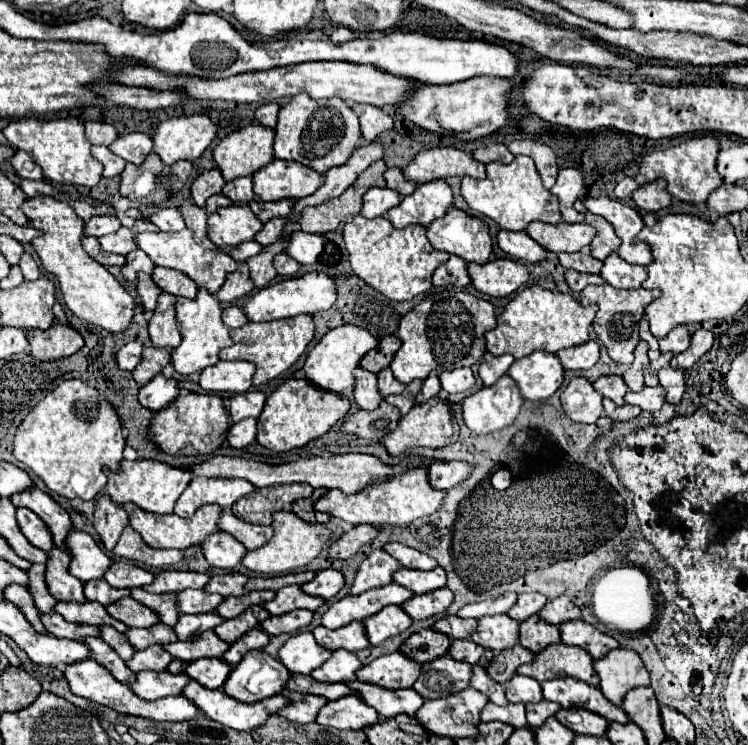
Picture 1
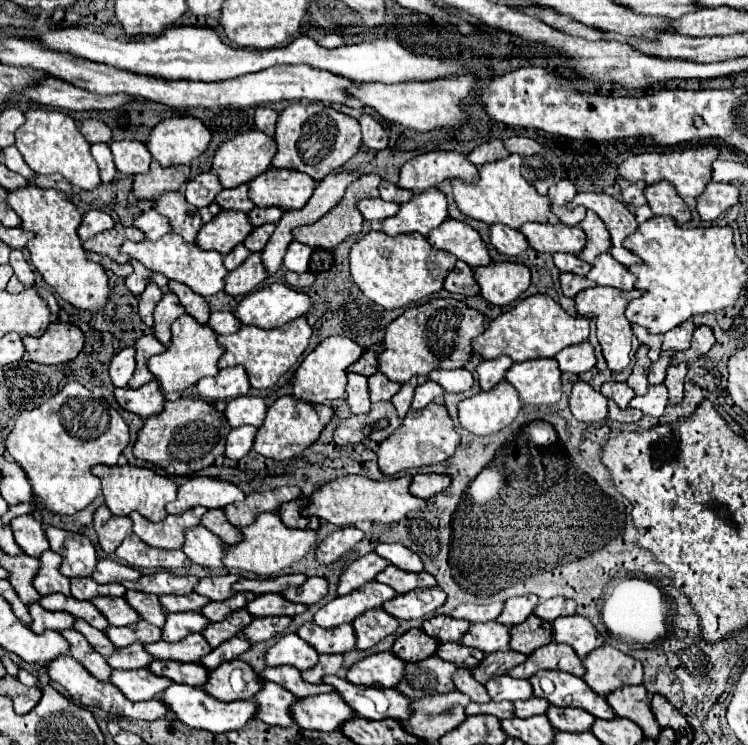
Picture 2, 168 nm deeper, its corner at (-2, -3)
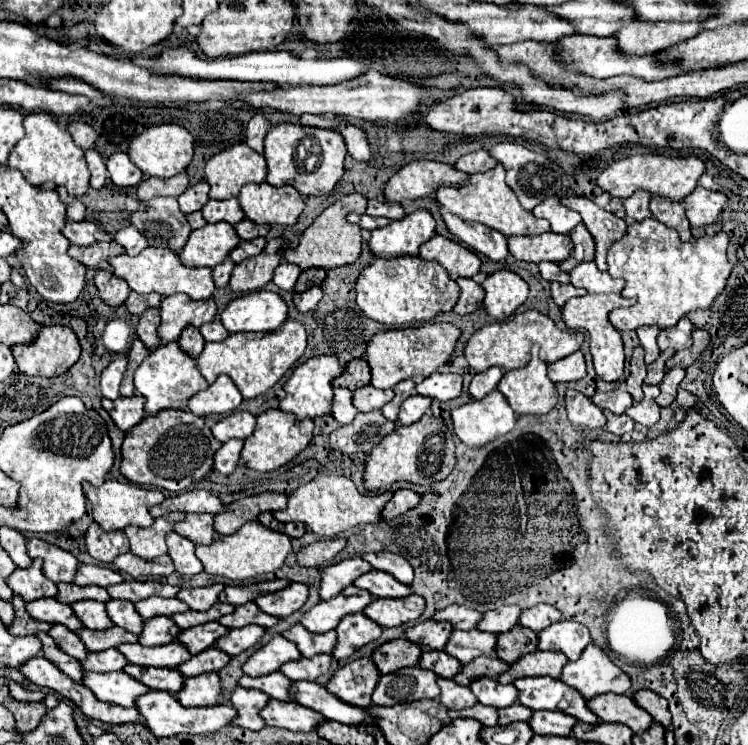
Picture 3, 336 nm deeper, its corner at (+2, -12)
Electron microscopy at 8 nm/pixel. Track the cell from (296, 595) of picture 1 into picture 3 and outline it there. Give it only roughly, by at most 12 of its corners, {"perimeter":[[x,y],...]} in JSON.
{"perimeter":[[254,602],[236,606],[218,622],[226,628],[258,624],[262,628],[278,624]]}

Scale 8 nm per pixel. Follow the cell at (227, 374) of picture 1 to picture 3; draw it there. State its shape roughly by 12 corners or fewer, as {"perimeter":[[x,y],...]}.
{"perimeter":[[230,376],[188,400],[196,416],[230,414],[242,396]]}

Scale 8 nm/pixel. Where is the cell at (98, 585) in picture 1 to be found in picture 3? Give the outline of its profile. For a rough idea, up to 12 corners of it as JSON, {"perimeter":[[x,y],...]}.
{"perimeter":[[58,584],[58,602],[78,600],[108,602],[110,596],[100,586]]}

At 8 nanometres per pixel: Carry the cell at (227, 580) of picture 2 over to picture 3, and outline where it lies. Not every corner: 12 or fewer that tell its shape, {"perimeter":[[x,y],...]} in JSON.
{"perimeter":[[222,584],[182,588],[176,598],[190,610],[204,612],[216,604]]}

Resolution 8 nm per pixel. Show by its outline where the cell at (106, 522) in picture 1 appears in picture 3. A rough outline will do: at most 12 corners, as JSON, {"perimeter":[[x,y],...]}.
{"perimeter":[[94,522],[86,548],[94,560],[110,564],[128,552],[122,530],[104,532]]}

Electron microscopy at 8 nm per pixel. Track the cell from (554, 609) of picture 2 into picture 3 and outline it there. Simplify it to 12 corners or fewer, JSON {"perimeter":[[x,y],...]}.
{"perimeter":[[548,604],[522,610],[518,624],[534,632],[562,620]]}

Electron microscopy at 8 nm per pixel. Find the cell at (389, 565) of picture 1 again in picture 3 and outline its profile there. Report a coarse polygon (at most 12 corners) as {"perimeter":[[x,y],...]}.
{"perimeter":[[362,558],[326,566],[320,598],[328,600],[372,570]]}

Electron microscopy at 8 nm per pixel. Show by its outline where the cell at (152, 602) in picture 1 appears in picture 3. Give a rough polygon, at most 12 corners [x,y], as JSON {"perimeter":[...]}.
{"perimeter":[[128,600],[106,602],[112,624],[140,634],[142,616]]}

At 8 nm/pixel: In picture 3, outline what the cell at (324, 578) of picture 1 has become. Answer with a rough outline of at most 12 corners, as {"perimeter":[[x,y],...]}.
{"perimeter":[[292,582],[254,602],[266,614],[286,618],[300,610],[308,586]]}

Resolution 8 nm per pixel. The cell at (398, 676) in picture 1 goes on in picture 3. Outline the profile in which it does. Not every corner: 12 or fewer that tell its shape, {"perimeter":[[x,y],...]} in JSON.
{"perimeter":[[370,658],[338,668],[326,690],[366,708],[380,672]]}

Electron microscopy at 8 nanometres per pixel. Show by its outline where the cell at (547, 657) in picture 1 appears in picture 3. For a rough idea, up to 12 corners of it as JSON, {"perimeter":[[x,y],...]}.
{"perimeter":[[536,650],[496,676],[510,684],[522,676],[560,678],[568,658]]}

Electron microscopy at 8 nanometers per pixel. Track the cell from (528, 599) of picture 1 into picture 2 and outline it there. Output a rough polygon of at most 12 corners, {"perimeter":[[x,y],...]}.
{"perimeter":[[536,595],[512,597],[498,615],[502,625],[524,623],[538,605]]}

